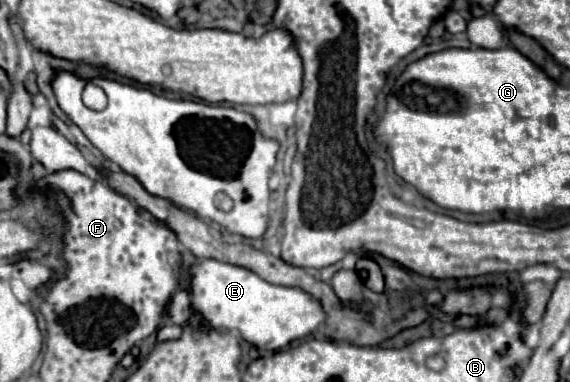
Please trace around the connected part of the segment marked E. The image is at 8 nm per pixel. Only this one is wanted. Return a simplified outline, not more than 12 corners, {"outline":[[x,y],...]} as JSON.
{"outline":[[219,260],[189,266],[193,310],[279,350],[325,320],[303,290],[281,290]]}

